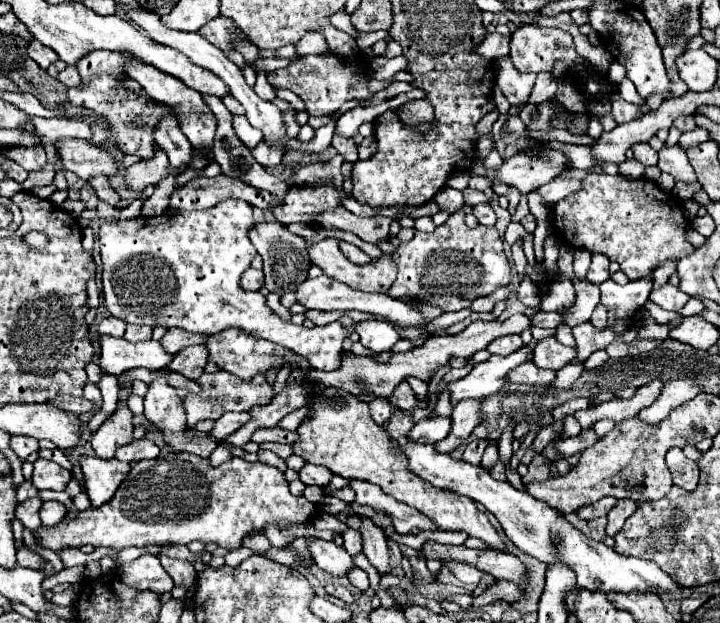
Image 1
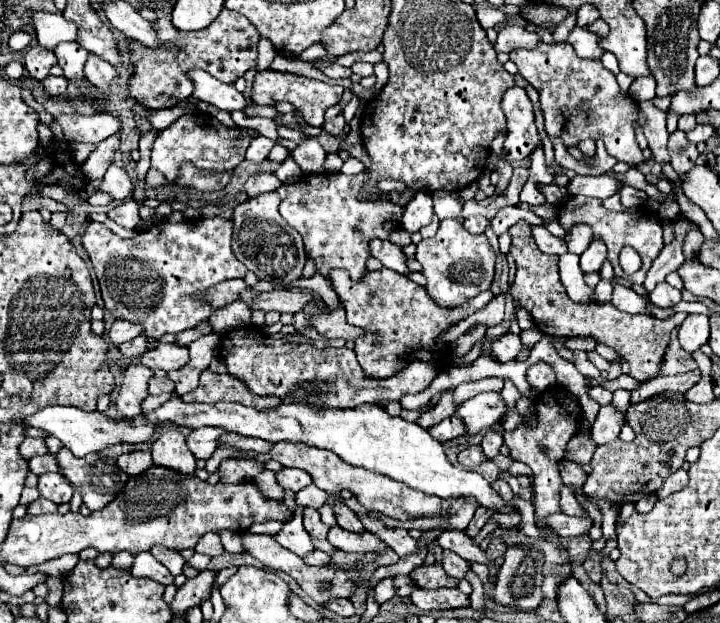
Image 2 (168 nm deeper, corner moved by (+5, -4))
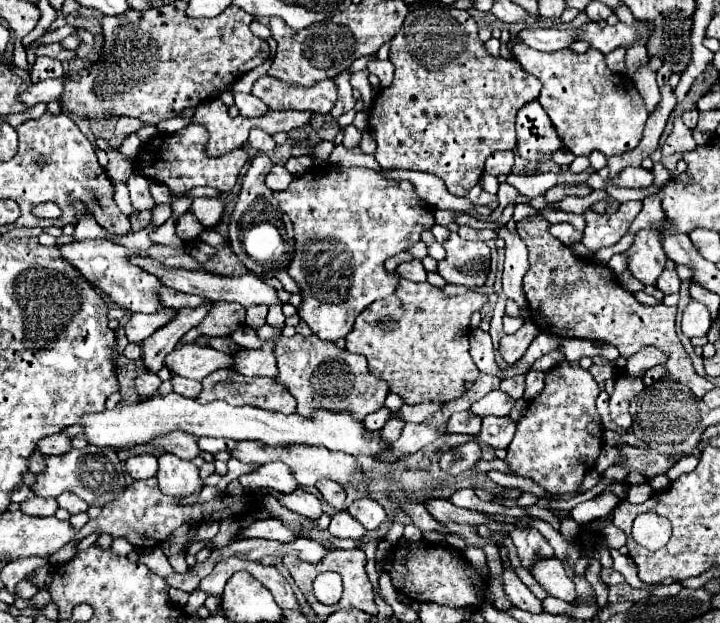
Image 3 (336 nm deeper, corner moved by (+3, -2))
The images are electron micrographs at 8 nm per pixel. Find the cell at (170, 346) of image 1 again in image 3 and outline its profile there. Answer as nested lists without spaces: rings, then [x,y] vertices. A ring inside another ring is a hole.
[[[215,302],[207,318],[197,326],[207,336],[231,336],[245,322],[245,308],[235,302]]]

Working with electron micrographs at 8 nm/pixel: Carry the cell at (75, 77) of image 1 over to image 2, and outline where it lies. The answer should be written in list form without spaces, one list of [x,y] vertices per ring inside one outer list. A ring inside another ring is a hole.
[[[47,76],[43,82],[43,90],[49,98],[67,98],[67,78],[65,76]]]

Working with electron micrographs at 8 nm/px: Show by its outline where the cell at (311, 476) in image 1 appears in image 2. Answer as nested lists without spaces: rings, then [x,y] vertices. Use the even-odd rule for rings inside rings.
[[[281,468],[279,472],[275,472],[275,478],[281,488],[293,490],[293,492],[299,492],[301,488],[311,484],[311,476],[303,470],[297,470],[297,468]]]

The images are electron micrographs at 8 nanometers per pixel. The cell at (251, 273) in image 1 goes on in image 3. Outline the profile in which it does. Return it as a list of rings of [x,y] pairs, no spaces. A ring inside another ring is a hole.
[[[163,286],[159,290],[159,296],[161,296],[161,302],[169,308],[195,308],[195,306],[201,306],[201,304],[207,304],[211,300],[205,300],[203,296],[193,296],[193,294],[185,294],[185,292],[179,292],[179,290],[173,290],[173,288],[167,288]]]

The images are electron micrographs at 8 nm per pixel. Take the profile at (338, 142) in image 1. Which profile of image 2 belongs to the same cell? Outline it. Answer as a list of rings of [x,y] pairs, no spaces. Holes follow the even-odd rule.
[[[339,114],[339,116],[335,116],[333,120],[327,120],[327,122],[323,124],[323,130],[329,132],[329,134],[333,134],[333,136],[337,136],[337,134],[343,132],[343,126],[345,126],[345,118]]]

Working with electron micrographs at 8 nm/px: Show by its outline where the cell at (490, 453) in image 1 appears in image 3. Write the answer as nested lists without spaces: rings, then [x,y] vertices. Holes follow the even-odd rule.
[[[487,416],[483,418],[481,432],[477,434],[477,440],[491,446],[491,448],[507,448],[513,440],[515,434],[515,422],[511,418],[497,418],[497,416]]]

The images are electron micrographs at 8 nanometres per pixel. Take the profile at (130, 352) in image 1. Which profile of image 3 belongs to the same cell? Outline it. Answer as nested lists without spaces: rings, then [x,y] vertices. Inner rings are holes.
[[[179,344],[171,354],[167,354],[165,366],[183,378],[203,380],[213,370],[233,368],[233,358],[211,346]]]

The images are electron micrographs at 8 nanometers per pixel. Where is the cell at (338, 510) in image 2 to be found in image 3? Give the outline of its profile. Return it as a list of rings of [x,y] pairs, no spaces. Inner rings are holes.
[[[319,480],[317,482],[317,488],[319,492],[323,494],[323,500],[327,504],[331,504],[335,510],[343,510],[343,502],[345,502],[345,490],[337,484],[337,482],[331,482],[331,480]]]

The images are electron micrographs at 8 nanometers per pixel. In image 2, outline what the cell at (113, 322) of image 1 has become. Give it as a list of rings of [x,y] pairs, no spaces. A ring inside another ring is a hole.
[[[115,320],[111,330],[109,330],[109,338],[113,344],[123,344],[127,340],[133,340],[137,336],[143,334],[143,326],[141,324],[131,324],[127,320]]]

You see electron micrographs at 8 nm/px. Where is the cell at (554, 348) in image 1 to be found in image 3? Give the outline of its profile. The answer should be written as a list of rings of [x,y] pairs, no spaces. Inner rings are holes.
[[[529,372],[525,378],[525,400],[533,400],[541,390],[543,390],[543,382],[545,382],[545,374],[543,372]]]

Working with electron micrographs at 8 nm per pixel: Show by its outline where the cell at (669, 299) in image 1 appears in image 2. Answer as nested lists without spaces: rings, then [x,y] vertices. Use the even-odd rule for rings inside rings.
[[[661,282],[655,286],[655,290],[649,294],[649,300],[659,308],[671,308],[677,302],[681,302],[681,292],[669,286],[667,282]]]

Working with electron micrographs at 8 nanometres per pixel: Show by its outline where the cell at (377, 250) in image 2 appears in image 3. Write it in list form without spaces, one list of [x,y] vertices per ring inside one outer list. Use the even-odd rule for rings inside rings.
[[[413,258],[411,262],[399,264],[399,266],[397,266],[397,272],[403,274],[403,278],[407,278],[407,280],[411,280],[411,282],[419,282],[419,280],[423,282],[425,276],[427,276],[421,260],[417,260],[417,258]]]

